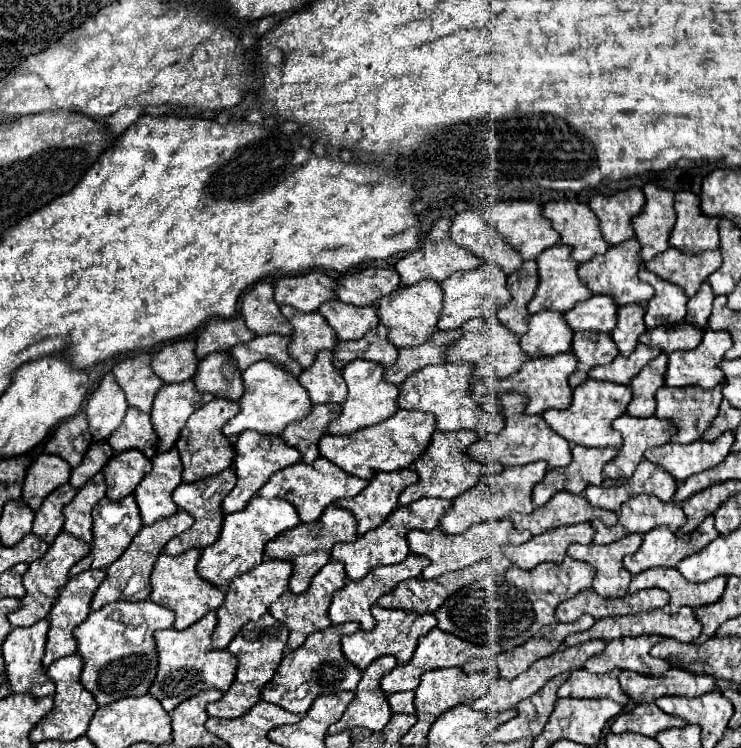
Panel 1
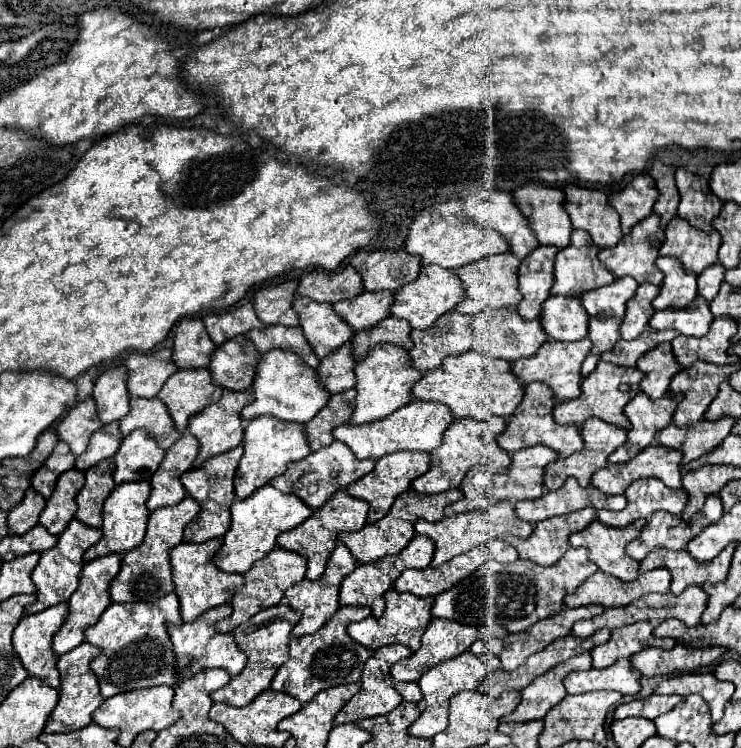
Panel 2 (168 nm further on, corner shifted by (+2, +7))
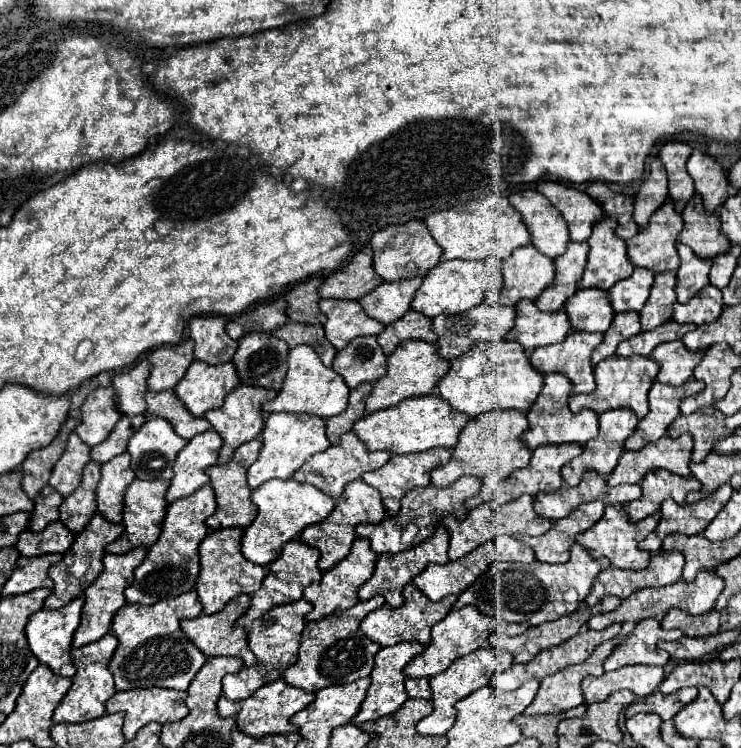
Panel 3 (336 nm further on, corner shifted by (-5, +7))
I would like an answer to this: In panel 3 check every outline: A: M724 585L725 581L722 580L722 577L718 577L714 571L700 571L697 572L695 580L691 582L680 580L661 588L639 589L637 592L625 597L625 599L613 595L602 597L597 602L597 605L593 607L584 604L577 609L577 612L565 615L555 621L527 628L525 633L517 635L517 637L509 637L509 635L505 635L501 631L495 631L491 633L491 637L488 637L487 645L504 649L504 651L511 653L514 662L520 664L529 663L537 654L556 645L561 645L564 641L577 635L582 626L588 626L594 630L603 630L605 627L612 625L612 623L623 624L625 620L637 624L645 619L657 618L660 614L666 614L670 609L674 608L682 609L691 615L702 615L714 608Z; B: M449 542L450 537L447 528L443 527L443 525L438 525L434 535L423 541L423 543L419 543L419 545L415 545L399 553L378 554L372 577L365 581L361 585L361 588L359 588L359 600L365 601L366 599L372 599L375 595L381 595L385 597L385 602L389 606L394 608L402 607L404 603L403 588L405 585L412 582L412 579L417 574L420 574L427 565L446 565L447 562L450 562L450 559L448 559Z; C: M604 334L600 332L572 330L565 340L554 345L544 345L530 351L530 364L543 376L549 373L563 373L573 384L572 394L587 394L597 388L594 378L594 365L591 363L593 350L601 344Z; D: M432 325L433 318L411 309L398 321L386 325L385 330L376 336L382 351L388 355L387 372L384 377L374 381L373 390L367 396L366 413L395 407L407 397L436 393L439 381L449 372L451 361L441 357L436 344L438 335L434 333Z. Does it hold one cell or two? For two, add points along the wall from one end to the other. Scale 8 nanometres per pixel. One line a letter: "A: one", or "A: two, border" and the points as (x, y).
A: two, border (622, 599), (612, 610), (600, 612), (592, 616), (585, 623), (586, 625)
B: one
C: one
D: two, border (435, 343), (416, 338), (408, 339), (401, 342), (388, 355)

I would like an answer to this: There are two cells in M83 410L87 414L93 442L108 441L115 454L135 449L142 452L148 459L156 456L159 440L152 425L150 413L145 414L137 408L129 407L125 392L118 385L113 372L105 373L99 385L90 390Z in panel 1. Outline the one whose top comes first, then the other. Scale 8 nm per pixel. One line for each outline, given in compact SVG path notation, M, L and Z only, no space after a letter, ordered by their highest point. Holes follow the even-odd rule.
M113 372L105 373L99 385L90 390L83 408L92 441L107 441L112 432L121 426L128 408L125 392L118 385Z
M133 407L127 409L121 426L112 432L107 441L115 454L135 449L142 452L148 459L156 456L159 444L150 413L145 414Z

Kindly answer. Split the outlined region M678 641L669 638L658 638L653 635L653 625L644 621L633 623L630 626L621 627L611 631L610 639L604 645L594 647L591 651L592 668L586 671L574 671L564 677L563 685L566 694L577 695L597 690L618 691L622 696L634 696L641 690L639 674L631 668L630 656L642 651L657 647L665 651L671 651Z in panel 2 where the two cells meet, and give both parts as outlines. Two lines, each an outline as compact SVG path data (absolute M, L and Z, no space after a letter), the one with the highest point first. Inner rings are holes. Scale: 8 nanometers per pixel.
M644 621L633 623L611 631L610 639L604 645L594 647L591 651L592 665L603 669L613 665L617 659L629 658L642 649L657 647L671 651L678 641L669 638L658 638L653 635L653 625Z
M629 658L617 659L613 665L586 671L574 671L564 677L566 694L577 695L597 690L618 691L622 696L634 696L641 690L639 674L631 668Z

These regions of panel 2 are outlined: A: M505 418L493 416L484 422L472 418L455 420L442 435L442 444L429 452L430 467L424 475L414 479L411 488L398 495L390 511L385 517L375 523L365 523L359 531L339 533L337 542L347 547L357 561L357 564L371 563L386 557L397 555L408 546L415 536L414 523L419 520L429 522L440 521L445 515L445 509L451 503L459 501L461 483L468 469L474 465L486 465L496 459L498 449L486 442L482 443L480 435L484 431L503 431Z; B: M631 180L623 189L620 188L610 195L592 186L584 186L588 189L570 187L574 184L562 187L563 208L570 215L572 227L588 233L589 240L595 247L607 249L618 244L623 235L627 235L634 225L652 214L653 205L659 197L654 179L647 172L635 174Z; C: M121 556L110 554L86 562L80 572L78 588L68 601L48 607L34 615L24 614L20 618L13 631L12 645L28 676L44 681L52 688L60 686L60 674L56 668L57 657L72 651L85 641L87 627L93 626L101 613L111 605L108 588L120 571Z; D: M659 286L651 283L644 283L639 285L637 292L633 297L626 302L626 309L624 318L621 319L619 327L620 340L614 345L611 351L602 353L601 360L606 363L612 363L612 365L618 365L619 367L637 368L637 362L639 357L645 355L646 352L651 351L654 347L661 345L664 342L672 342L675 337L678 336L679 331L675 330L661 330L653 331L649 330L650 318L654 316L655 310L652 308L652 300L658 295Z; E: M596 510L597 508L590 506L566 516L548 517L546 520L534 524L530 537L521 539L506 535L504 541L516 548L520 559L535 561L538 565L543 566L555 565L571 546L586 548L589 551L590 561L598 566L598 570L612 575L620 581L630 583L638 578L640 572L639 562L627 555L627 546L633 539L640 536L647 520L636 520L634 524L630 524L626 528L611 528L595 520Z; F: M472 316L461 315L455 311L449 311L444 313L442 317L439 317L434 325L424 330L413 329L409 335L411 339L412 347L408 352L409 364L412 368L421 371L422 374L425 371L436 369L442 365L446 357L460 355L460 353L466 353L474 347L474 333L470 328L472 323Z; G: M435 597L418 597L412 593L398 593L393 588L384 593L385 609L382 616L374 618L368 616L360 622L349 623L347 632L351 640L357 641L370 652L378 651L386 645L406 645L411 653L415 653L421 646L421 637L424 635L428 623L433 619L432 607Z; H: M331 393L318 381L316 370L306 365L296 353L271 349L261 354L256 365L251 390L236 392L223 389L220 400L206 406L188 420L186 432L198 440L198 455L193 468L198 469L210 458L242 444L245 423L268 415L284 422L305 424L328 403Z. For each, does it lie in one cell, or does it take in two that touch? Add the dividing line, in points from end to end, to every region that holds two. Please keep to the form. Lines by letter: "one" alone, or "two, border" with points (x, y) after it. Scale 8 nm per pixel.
A: two, border (410, 488), (418, 492), (430, 494), (441, 492), (448, 488), (458, 488)
B: two, border (609, 195), (607, 202), (619, 217), (619, 229), (623, 234)
C: two, border (66, 602), (65, 616), (51, 639), (51, 650), (57, 656)
D: two, border (648, 330), (634, 338), (621, 338)
E: two, border (594, 519), (589, 525), (575, 532), (568, 539), (570, 546)
F: one
G: one
H: two, border (251, 390), (253, 399), (240, 412), (240, 417), (244, 423)

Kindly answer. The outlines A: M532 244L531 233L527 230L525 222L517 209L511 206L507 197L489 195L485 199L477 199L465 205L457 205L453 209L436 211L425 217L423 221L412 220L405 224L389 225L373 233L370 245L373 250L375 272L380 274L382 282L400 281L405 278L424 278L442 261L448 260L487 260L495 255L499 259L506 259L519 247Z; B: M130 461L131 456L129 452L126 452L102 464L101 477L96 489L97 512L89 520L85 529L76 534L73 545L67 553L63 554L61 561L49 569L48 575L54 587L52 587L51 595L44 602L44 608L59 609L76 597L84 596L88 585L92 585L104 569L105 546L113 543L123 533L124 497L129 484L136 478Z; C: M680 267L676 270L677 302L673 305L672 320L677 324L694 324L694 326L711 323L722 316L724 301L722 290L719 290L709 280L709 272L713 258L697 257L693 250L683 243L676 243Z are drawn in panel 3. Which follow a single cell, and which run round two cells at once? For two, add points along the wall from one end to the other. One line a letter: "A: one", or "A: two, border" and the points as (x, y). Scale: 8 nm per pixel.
A: two, border (425, 223), (429, 234), (441, 248), (440, 257), (442, 259)
B: two, border (97, 512), (112, 522), (121, 523)
C: two, border (710, 282), (685, 302), (677, 302)

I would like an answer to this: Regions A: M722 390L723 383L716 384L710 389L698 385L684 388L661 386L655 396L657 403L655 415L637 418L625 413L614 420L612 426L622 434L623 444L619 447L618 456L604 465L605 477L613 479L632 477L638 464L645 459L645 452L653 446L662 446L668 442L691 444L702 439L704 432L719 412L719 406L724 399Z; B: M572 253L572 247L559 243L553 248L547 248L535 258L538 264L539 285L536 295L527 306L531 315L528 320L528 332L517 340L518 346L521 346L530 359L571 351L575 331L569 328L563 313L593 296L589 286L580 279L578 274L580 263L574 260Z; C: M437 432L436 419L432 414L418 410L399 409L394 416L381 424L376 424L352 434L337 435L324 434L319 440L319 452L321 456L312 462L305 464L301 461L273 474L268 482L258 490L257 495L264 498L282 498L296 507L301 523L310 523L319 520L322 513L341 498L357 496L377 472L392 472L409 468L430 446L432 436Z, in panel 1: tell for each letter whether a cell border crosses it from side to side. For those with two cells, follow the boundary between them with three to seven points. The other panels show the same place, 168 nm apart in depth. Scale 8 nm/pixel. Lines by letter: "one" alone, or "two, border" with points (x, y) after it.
A: two, border (655, 414), (657, 417), (670, 419), (675, 426), (676, 431), (671, 437), (671, 441)
B: two, border (562, 313), (557, 310), (542, 309), (530, 314)
C: two, border (321, 456), (324, 455), (345, 471), (362, 477), (366, 481)

